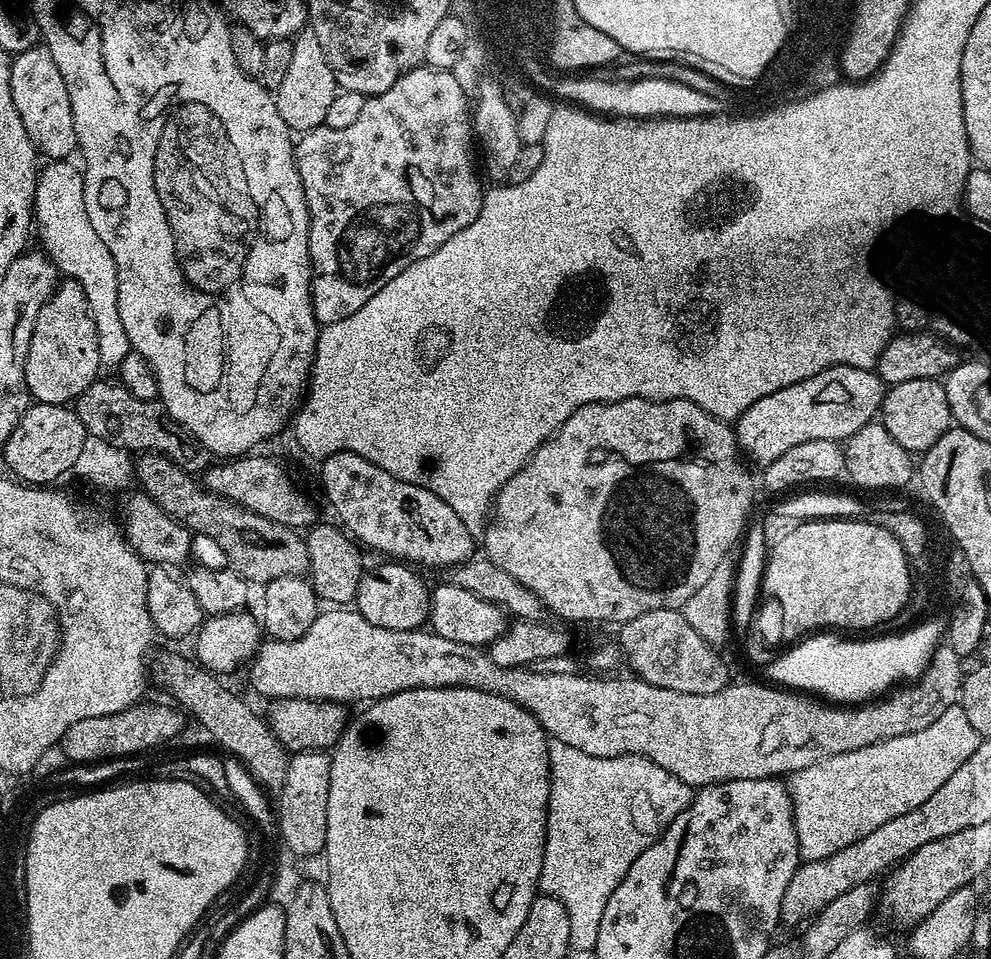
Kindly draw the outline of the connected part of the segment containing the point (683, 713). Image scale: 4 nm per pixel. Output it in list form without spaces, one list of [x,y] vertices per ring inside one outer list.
[[[332,606],[321,611],[314,626],[310,626],[302,638],[294,638],[294,642],[265,639],[251,661],[250,669],[257,694],[272,696],[273,701],[306,698],[333,700],[336,704],[351,706],[355,700],[371,702],[415,688],[486,690],[518,702],[518,706],[534,714],[551,739],[566,742],[566,746],[574,746],[574,750],[582,750],[582,754],[590,754],[594,758],[640,756],[662,766],[662,770],[674,774],[674,778],[684,784],[707,786],[731,780],[784,778],[834,754],[862,750],[862,746],[874,746],[902,734],[914,734],[914,730],[926,730],[930,722],[940,717],[942,710],[959,701],[960,684],[966,675],[960,664],[961,656],[954,654],[950,647],[940,646],[928,668],[915,680],[855,706],[825,702],[786,687],[767,688],[764,684],[736,682],[729,682],[725,688],[718,690],[718,694],[678,694],[678,690],[662,690],[662,686],[650,686],[650,682],[639,678],[608,680],[612,678],[601,678],[596,674],[579,676],[576,672],[536,672],[540,670],[532,666],[503,668],[489,658],[484,648],[450,642],[450,638],[442,638],[431,630],[382,630],[382,626],[366,622],[366,618],[351,607]]]

